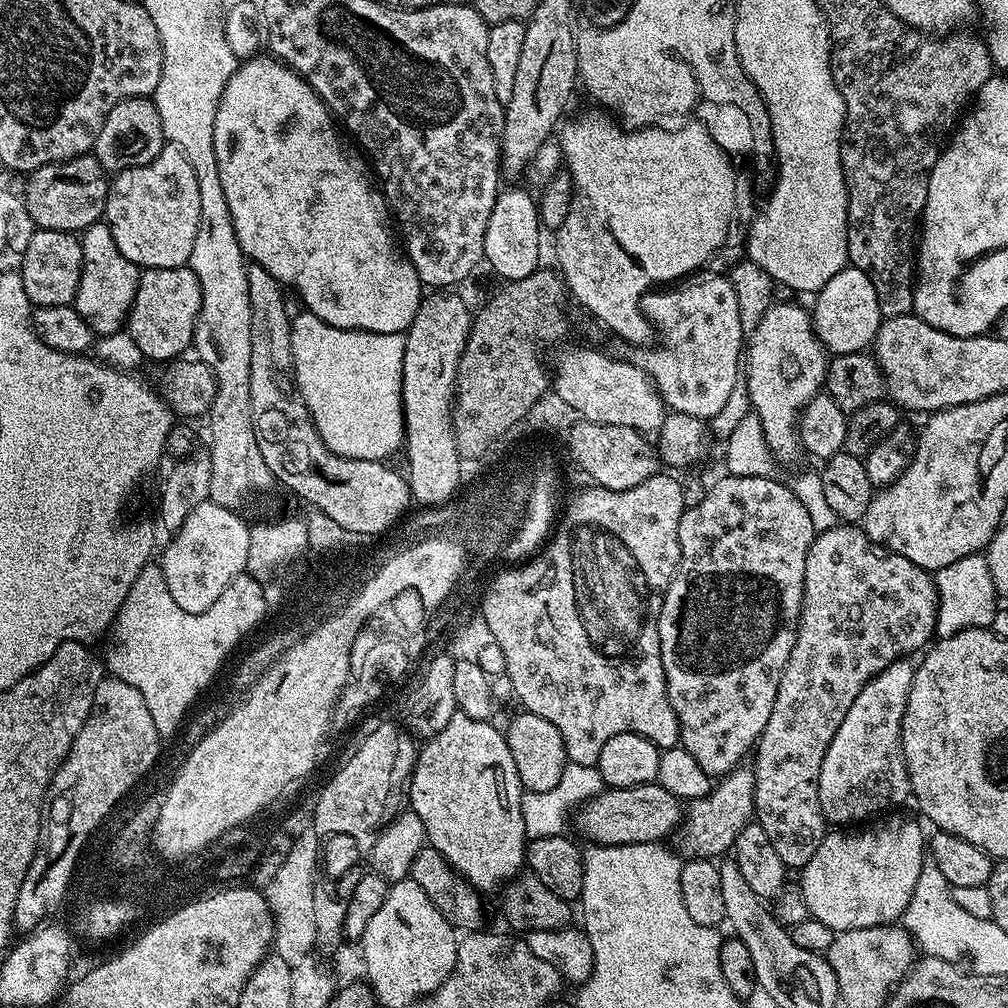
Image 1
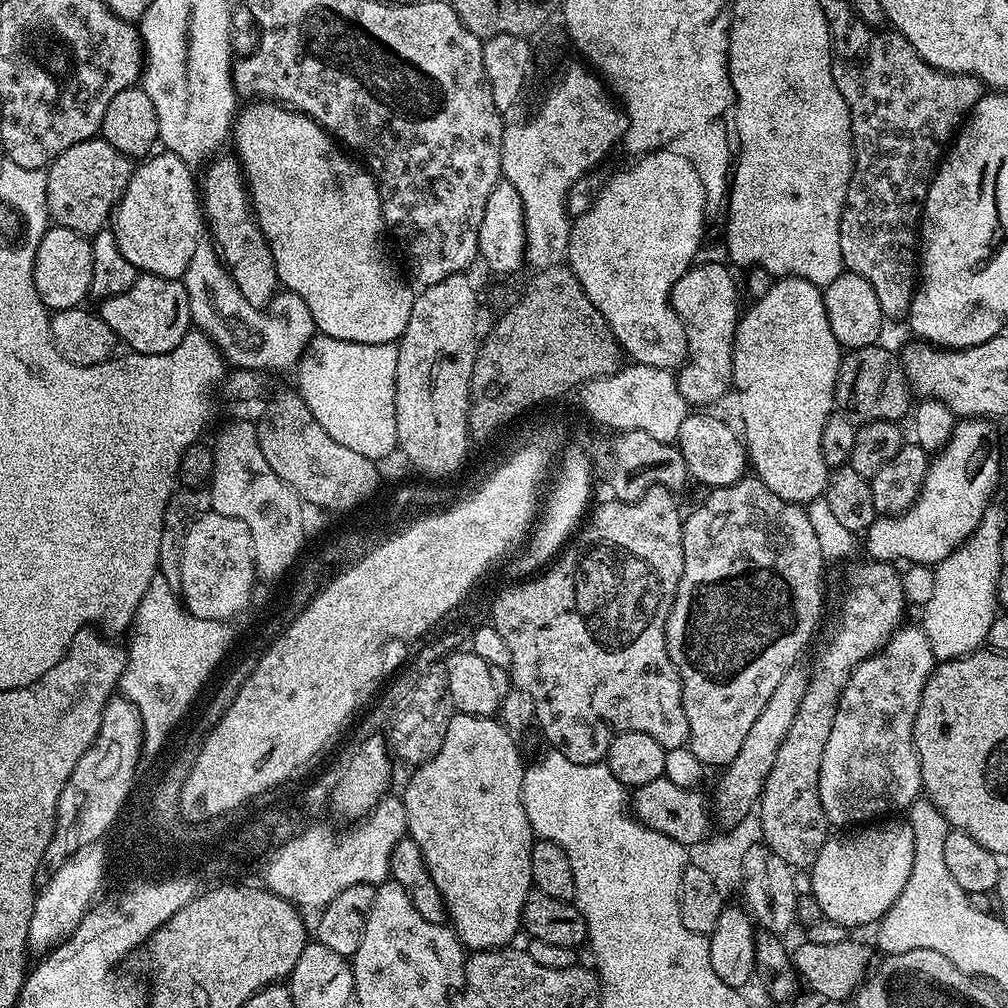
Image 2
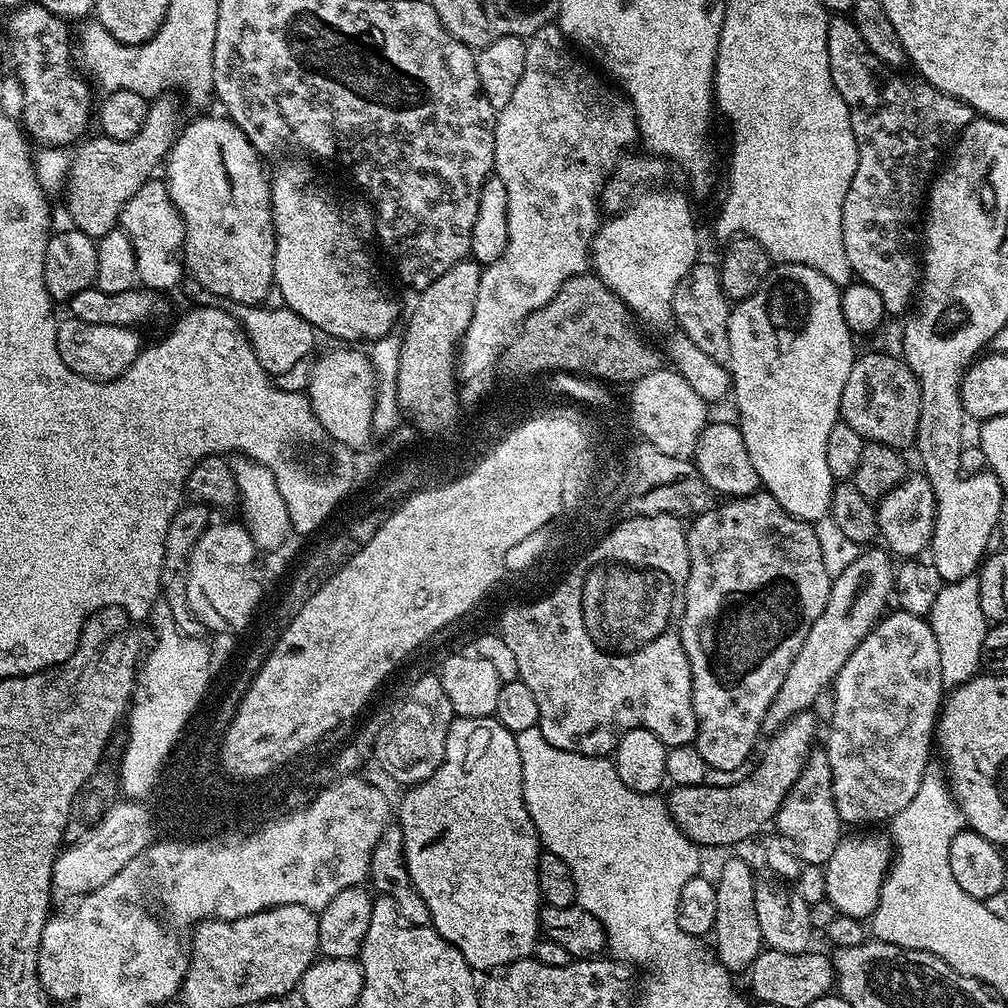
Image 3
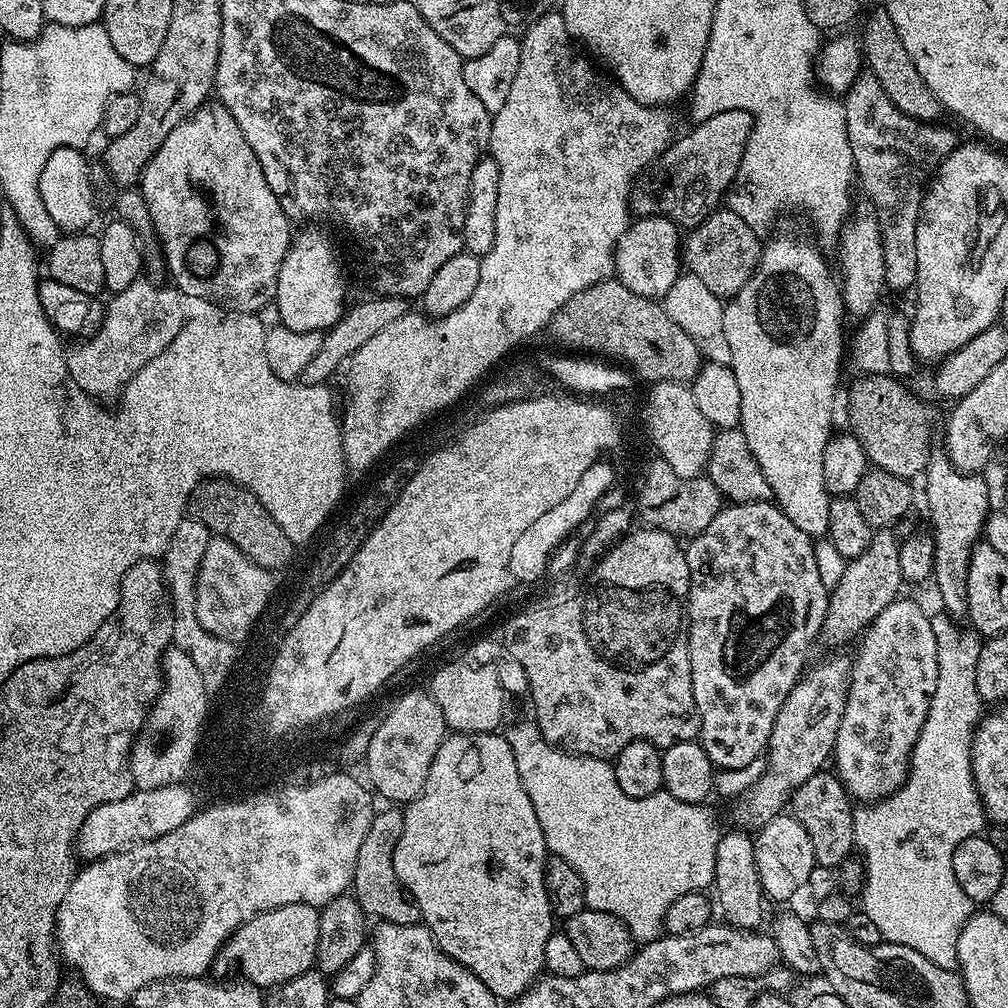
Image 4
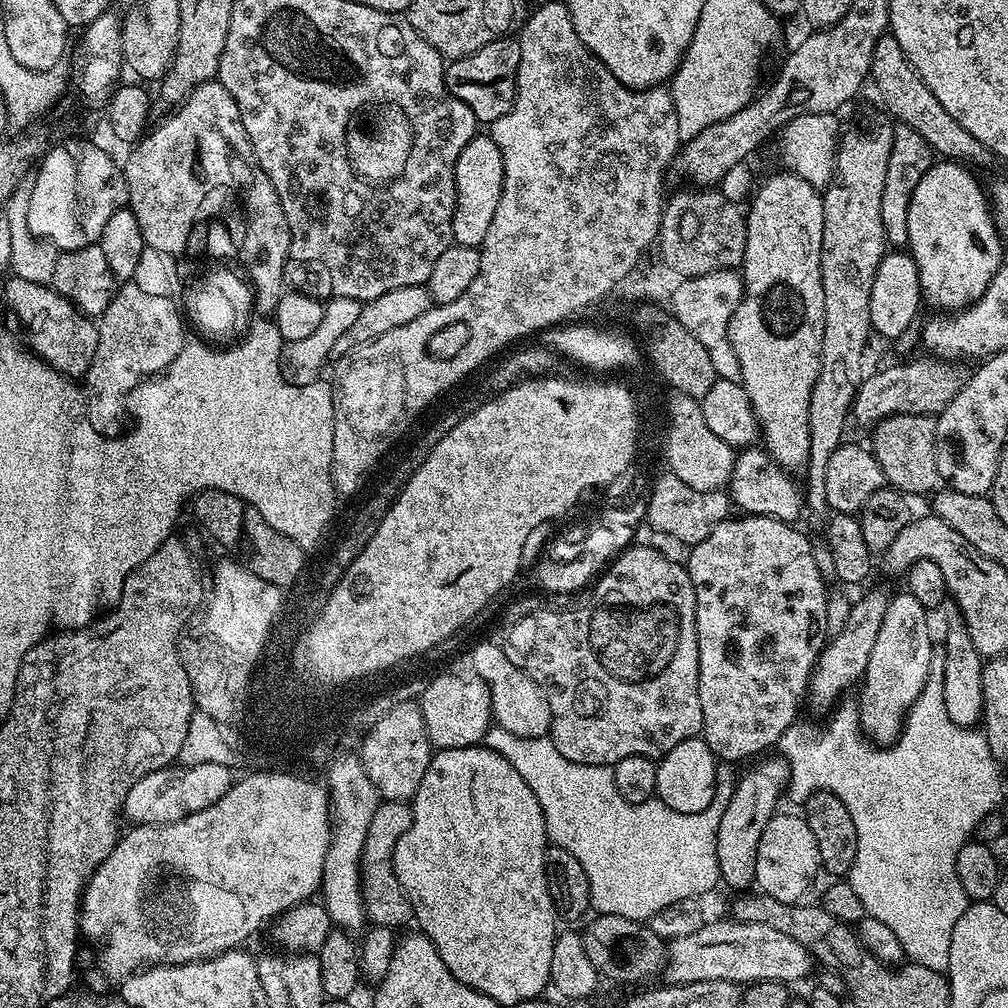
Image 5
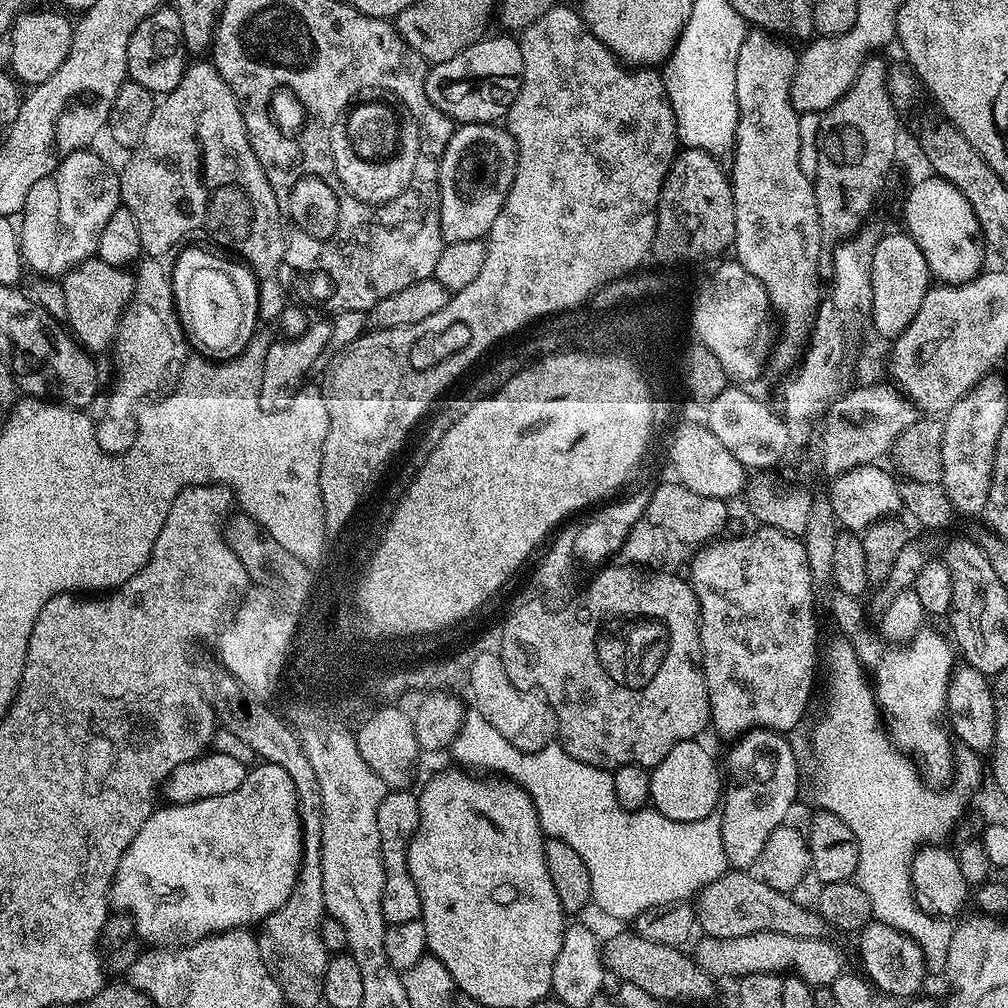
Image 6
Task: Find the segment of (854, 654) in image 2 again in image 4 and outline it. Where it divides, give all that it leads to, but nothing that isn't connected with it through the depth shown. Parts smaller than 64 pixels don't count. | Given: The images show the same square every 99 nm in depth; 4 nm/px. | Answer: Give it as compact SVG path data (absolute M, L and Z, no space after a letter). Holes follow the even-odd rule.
M821 770L807 778L791 796L790 812L805 827L813 843L816 864L822 869L839 869L853 855L856 835L854 834L853 801L835 771Z

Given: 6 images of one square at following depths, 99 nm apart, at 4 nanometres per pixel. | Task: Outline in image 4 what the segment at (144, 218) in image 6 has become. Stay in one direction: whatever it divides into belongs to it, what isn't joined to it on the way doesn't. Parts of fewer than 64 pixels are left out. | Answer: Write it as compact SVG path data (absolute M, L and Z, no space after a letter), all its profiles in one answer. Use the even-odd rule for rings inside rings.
M206 102L190 118L183 120L158 146L154 158L144 167L138 181L139 195L144 197L151 220L151 231L160 239L160 248L164 251L164 260L168 263L168 272L172 275L171 283L185 297L197 296L200 300L213 300L220 306L231 306L236 310L260 310L273 303L276 299L276 287L278 286L278 270L288 253L288 247L292 244L292 226L288 216L283 212L282 206L266 178L262 174L262 166L258 158L254 158L254 150L250 150L250 142L242 138L242 130L238 130L238 122L219 102ZM200 190L216 190L216 194L222 198L222 204L226 206L226 212L222 212L222 218L226 222L226 236L221 241L224 251L223 263L218 263L211 273L209 280L203 280L200 276L192 276L188 269L188 262L192 254L187 250L188 241L192 236L199 235L207 228L208 216L206 216L206 204L202 200Z

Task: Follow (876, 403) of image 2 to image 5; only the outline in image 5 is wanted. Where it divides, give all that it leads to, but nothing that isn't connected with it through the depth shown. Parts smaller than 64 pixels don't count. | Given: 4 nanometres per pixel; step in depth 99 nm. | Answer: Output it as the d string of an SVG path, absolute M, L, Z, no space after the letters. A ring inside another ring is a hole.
M918 414L888 416L871 432L872 453L876 456L878 466L882 466L885 481L896 491L915 498L923 492L935 493L941 487L942 479L936 461L936 421L933 417Z

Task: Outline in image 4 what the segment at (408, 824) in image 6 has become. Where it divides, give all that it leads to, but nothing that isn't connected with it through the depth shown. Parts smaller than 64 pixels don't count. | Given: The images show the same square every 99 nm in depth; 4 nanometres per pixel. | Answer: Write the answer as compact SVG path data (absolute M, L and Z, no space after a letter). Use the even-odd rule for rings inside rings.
M388 806L380 810L370 830L366 830L366 839L358 849L358 862L354 866L354 878L351 891L362 906L365 917L377 916L377 921L386 924L414 924L420 920L416 903L405 892L394 874L394 846L402 838L404 814L399 807Z

